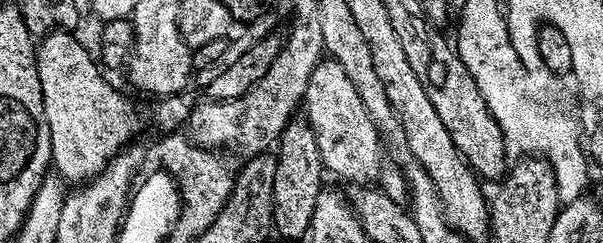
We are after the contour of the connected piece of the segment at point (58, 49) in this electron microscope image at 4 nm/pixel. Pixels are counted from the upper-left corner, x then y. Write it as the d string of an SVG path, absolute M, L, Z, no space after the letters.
M69 30L50 32L36 45L36 49L43 110L47 114L47 130L51 130L51 168L62 181L70 180L70 185L80 186L99 175L113 157L130 143L128 140L141 128L141 116L136 106L127 97L121 96L115 85L109 84L94 53L92 56L73 35Z

